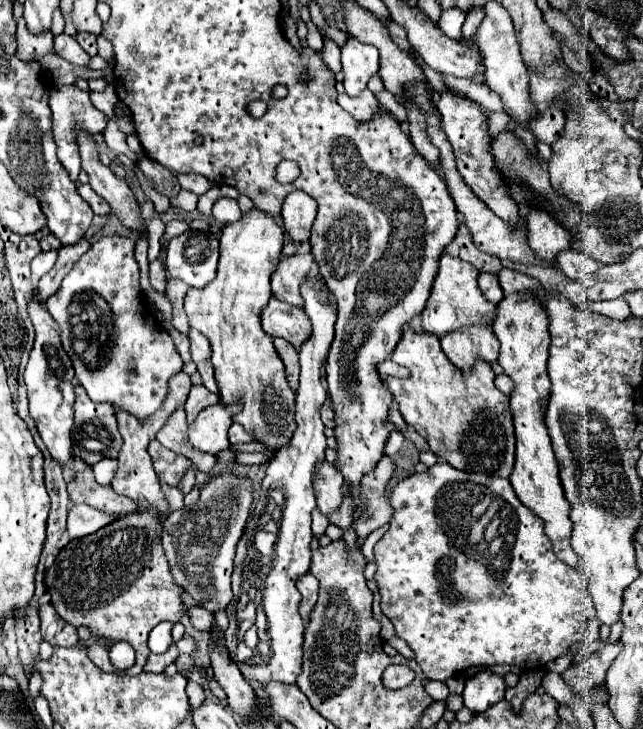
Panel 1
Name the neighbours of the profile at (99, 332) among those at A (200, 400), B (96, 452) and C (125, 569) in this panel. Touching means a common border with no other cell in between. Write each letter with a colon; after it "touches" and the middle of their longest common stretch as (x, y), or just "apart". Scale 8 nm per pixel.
A: apart
B: touches (94, 400)
C: touches (154, 412)

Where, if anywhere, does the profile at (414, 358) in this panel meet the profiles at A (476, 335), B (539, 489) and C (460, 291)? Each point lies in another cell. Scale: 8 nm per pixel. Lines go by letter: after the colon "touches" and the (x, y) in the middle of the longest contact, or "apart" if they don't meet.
A: touches (454, 364)
B: touches (514, 435)
C: touches (432, 333)

